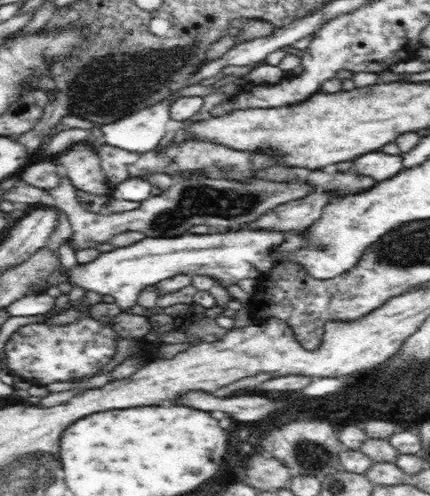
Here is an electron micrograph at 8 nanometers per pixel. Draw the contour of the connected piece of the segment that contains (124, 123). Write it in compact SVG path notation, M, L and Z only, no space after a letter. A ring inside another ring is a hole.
M171 96L164 98L170 100L164 104L154 104L134 116L126 116L114 124L104 124L102 132L106 136L106 144L138 154L154 150L172 127L168 122L171 120L170 106L175 100L171 100Z

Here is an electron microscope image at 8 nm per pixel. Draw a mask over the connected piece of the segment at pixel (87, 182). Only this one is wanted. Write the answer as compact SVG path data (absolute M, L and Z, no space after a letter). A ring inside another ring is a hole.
M76 144L57 160L78 190L94 196L107 196L109 188L105 184L105 172L96 152L88 144Z

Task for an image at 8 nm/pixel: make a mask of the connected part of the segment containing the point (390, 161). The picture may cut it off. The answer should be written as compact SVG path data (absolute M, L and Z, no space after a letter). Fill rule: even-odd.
M370 152L356 159L352 169L364 176L371 176L377 182L396 176L403 168L404 159L401 155L394 156L384 152Z

